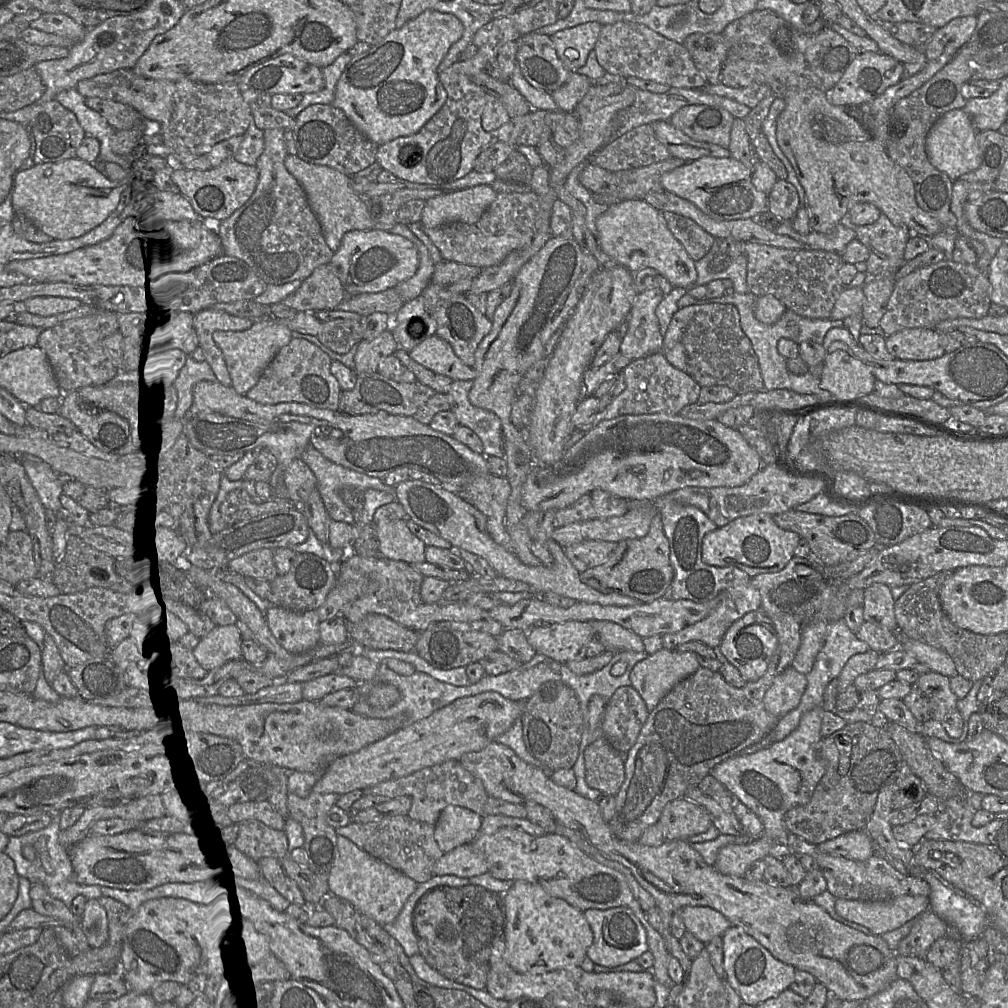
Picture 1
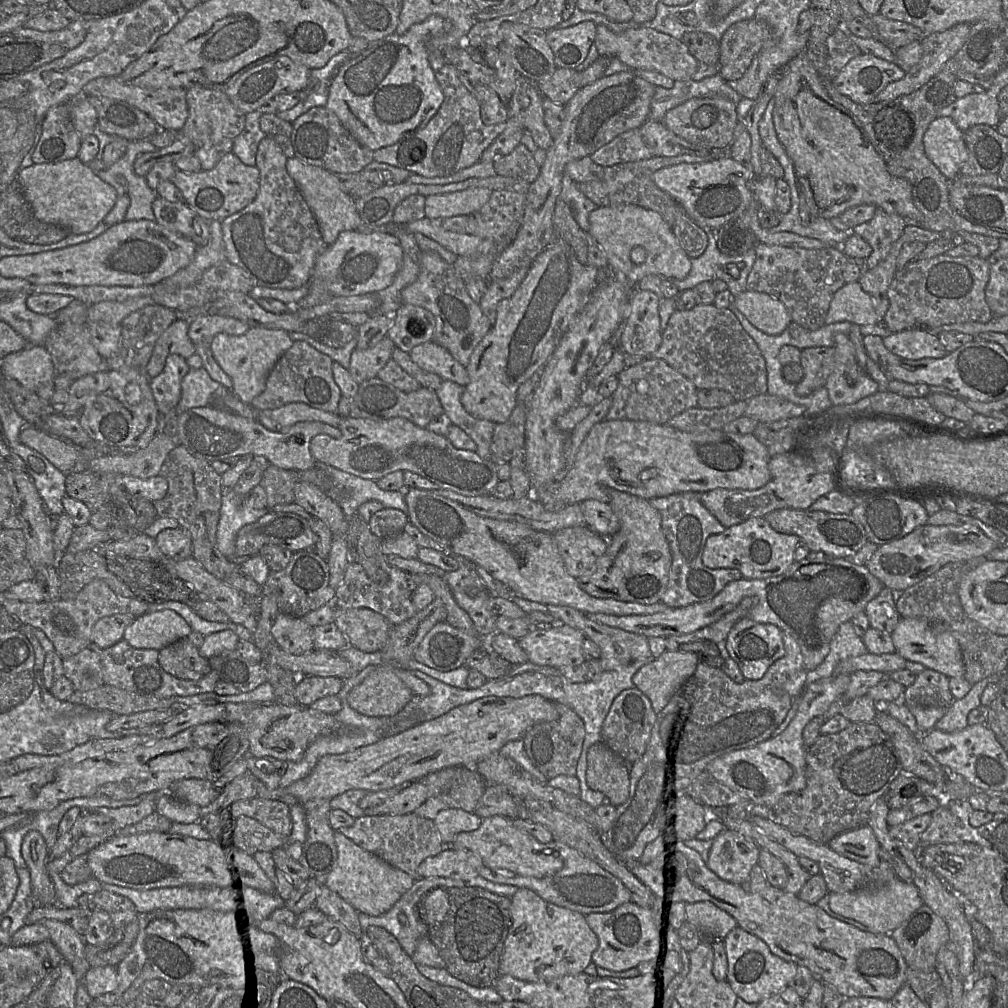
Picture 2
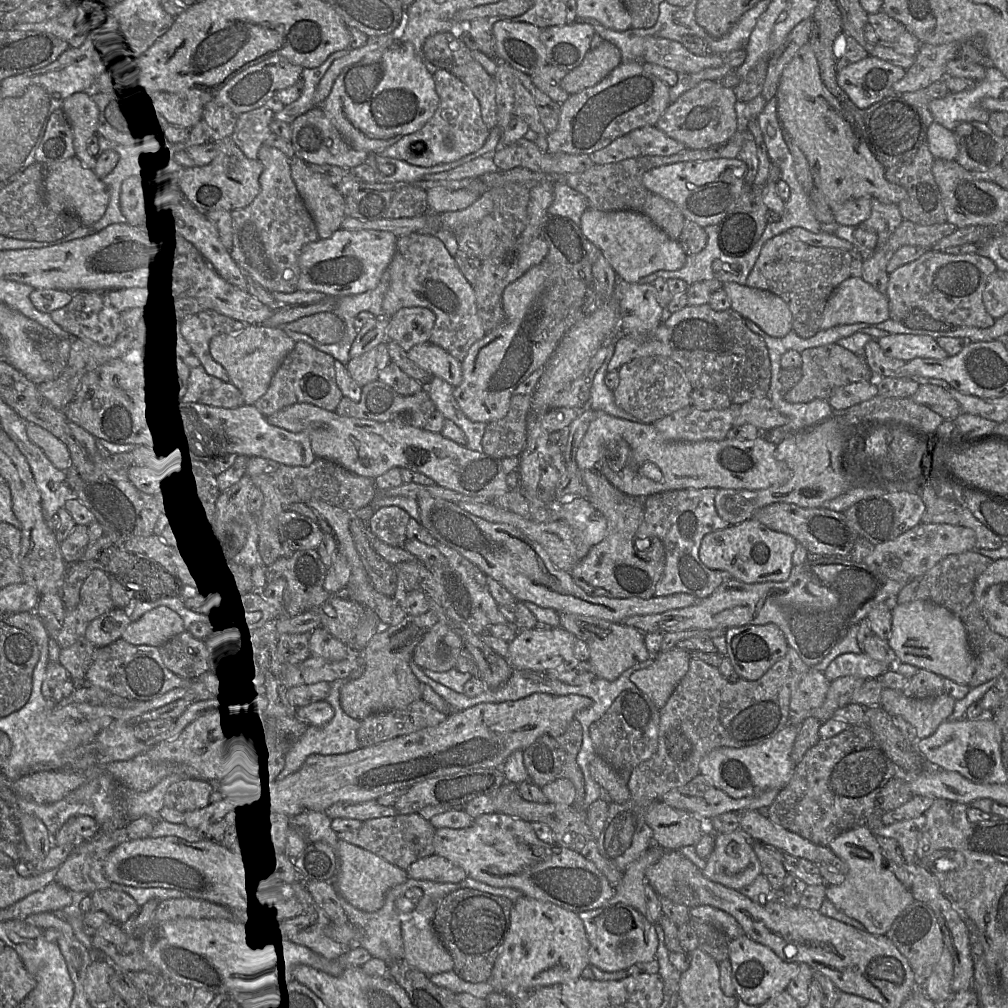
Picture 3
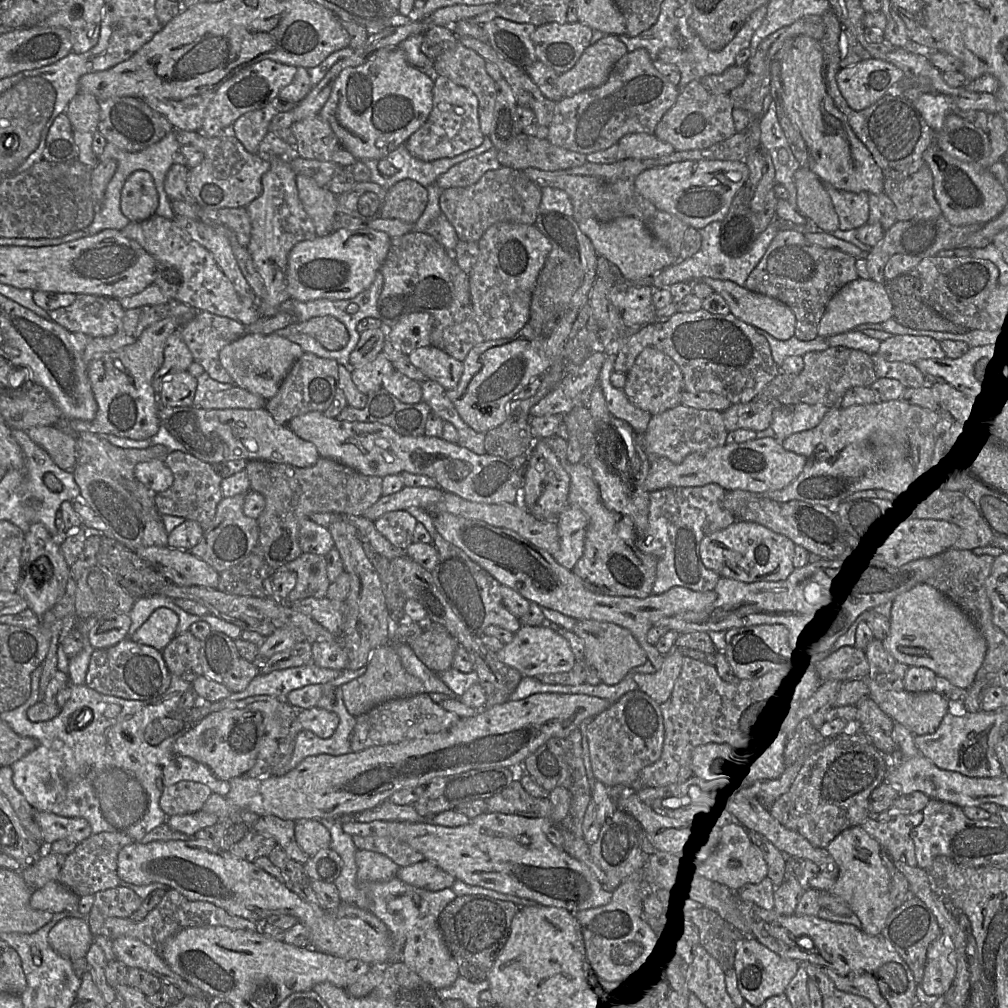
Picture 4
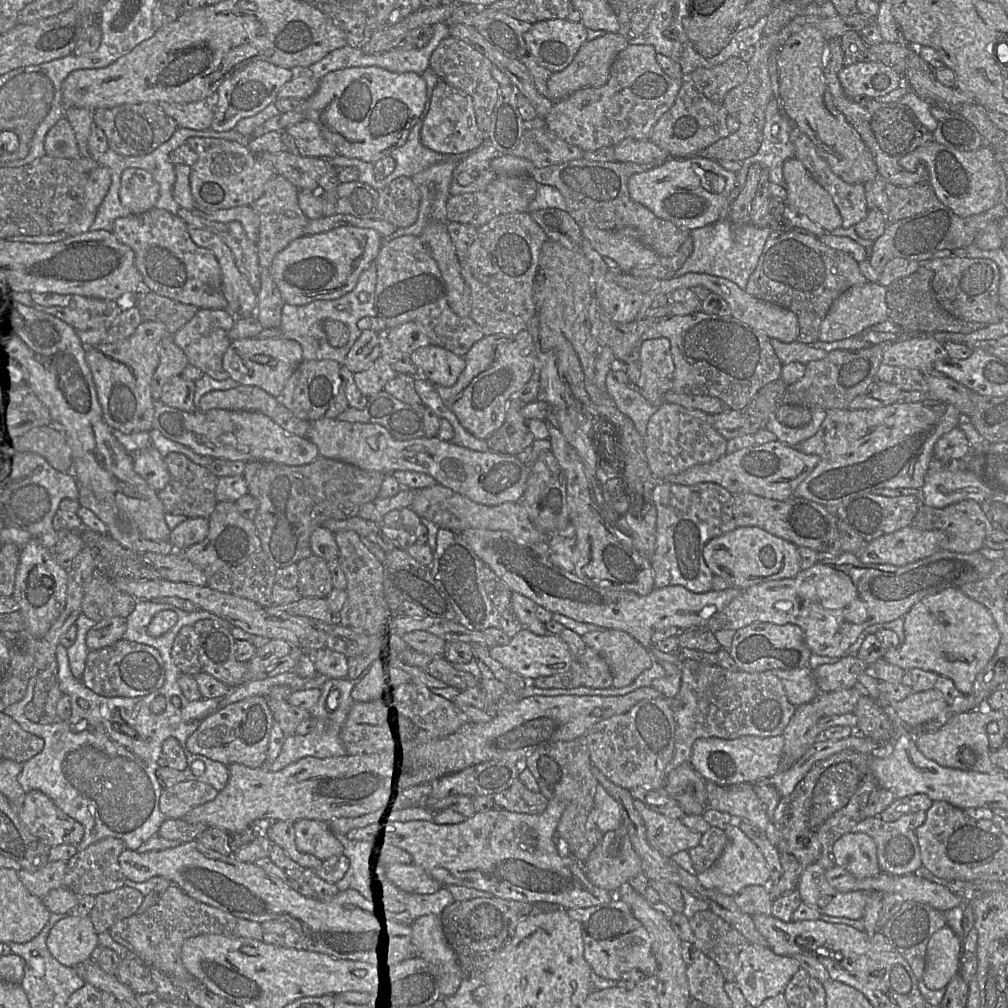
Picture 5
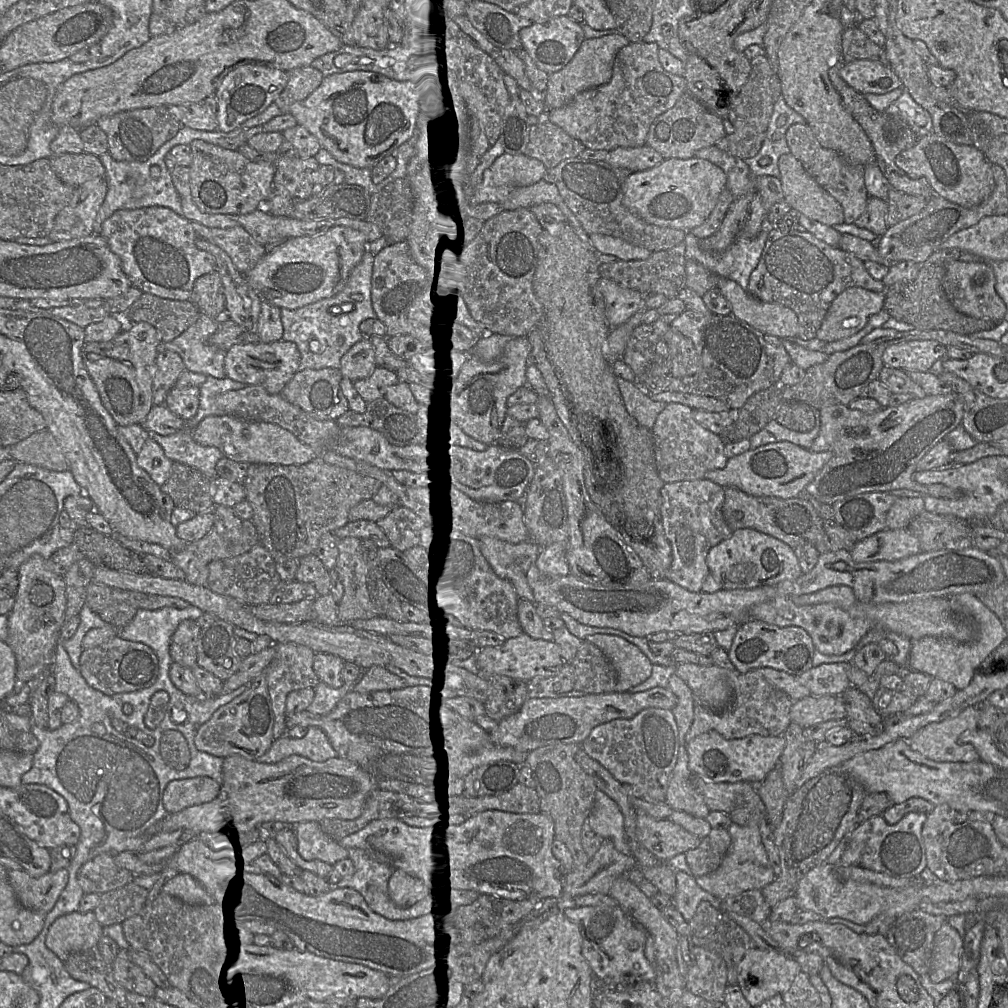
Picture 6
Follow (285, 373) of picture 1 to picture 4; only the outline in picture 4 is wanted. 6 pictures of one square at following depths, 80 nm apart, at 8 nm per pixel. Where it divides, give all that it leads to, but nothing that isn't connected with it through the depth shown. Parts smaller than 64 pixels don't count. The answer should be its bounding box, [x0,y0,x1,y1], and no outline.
[265,352,348,425]

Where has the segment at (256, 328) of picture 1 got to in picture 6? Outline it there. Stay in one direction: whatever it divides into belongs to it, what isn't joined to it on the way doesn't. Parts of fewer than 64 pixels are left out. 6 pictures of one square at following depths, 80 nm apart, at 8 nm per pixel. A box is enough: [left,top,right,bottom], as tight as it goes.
[224,341,300,394]

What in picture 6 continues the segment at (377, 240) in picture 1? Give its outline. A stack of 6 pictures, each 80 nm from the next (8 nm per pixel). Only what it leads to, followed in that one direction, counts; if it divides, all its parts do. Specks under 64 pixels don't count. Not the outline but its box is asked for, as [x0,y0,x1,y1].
[244,226,368,309]

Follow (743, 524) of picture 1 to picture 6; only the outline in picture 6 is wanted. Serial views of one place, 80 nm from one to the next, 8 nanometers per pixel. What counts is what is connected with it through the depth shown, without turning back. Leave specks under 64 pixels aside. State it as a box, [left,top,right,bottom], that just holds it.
[706,528,802,589]

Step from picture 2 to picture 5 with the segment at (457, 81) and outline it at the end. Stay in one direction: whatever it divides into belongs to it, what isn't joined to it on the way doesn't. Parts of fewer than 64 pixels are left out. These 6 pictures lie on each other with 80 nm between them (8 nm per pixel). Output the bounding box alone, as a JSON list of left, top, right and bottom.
[420,80,483,155]

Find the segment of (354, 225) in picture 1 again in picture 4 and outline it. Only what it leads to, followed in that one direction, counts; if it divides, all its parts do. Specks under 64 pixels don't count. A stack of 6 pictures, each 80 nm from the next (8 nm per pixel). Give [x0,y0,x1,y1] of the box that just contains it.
[296,175,337,236]

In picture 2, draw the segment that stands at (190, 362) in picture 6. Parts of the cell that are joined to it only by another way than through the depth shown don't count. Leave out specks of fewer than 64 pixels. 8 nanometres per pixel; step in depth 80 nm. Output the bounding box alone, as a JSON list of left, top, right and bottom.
[188,315,249,390]

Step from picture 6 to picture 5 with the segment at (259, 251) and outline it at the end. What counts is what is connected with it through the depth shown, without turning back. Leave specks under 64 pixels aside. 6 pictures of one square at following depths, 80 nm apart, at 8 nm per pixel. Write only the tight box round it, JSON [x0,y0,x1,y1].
[178,207,261,290]

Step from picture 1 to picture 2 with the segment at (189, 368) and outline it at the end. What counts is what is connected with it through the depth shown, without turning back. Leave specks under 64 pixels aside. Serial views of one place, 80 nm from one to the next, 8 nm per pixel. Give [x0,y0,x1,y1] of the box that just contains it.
[175,368,224,413]

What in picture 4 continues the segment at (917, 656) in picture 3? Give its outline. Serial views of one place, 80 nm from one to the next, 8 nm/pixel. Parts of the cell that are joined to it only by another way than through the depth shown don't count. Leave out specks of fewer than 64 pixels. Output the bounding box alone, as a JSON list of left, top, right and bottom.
[882,584,987,689]

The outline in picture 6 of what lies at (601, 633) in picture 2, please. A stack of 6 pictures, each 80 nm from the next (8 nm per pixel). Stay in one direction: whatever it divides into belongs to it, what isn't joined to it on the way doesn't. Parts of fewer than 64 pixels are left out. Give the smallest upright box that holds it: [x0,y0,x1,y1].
[585,634,651,692]

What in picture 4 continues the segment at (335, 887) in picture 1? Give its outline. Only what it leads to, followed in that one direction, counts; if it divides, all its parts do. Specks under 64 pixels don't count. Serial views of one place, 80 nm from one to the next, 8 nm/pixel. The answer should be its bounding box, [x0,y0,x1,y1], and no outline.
[355,849,400,888]

